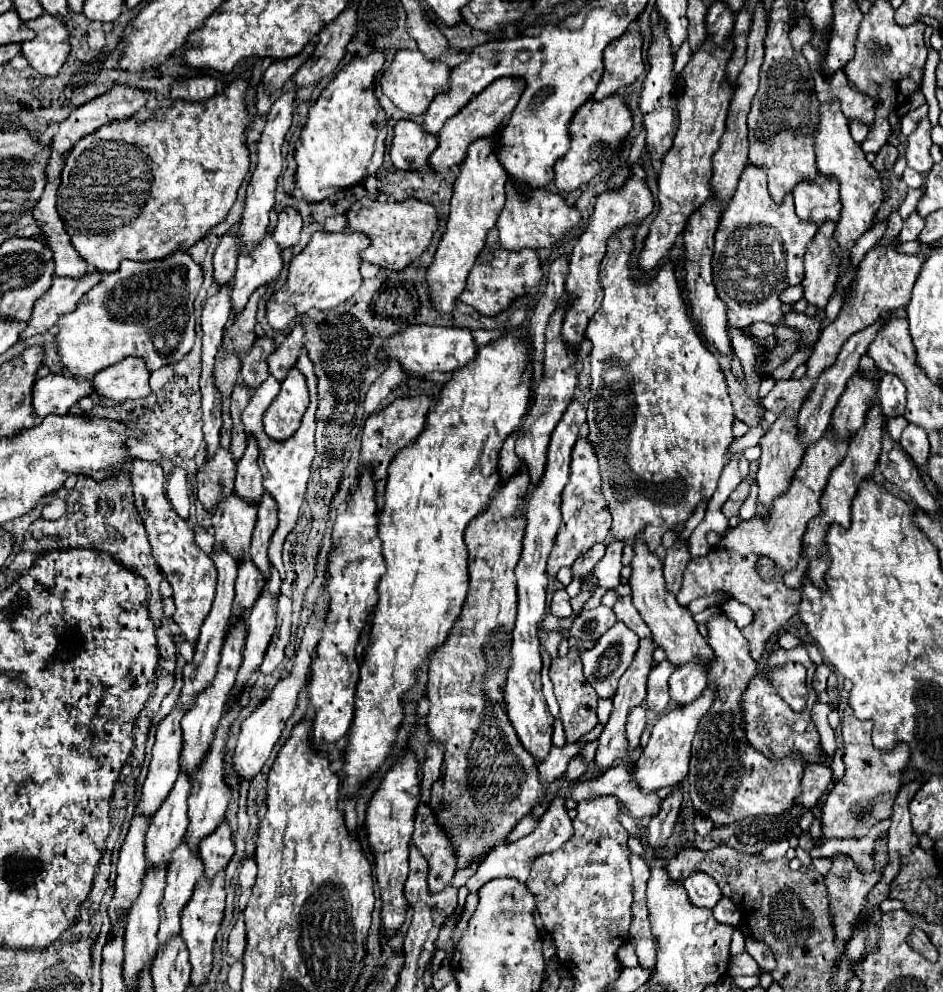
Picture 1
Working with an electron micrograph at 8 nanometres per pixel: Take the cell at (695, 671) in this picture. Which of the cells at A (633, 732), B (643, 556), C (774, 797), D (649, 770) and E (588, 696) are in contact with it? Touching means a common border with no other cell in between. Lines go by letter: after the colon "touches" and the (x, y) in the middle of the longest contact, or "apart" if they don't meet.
A: apart
B: touches (685, 664)
C: touches (708, 673)
D: touches (693, 700)
E: apart

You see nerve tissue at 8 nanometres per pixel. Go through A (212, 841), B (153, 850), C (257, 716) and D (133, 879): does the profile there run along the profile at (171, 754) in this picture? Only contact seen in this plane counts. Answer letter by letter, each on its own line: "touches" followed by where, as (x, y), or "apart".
A: apart
B: touches (167, 796)
C: apart
D: touches (142, 816)

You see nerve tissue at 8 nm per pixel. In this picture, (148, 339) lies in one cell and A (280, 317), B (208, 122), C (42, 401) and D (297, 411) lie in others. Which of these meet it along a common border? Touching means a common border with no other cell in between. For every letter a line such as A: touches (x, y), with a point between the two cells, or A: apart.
A: apart
B: touches (144, 261)
C: touches (75, 376)
D: apart

